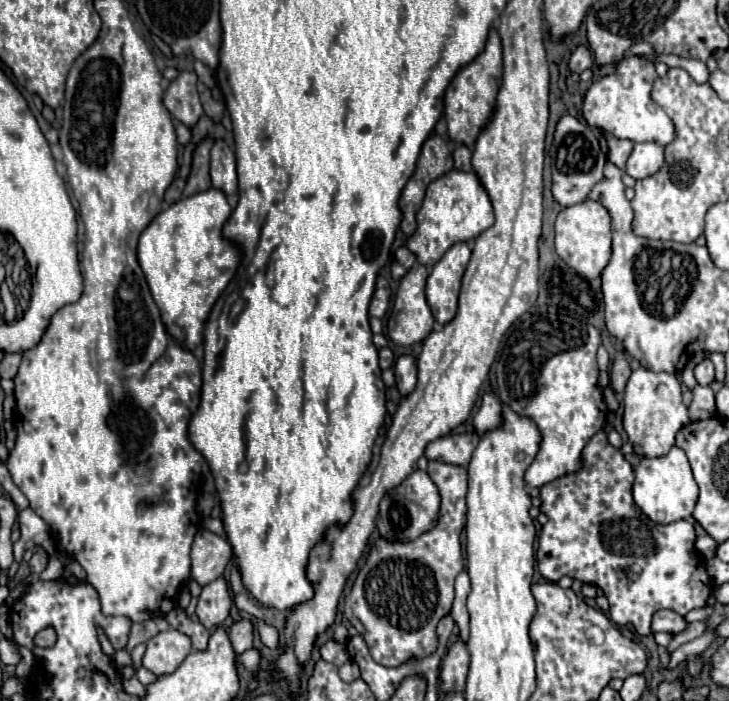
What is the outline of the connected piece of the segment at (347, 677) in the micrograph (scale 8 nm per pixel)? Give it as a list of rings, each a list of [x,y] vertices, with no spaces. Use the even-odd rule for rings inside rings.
[[[354,661],[344,663],[344,665],[340,667],[340,677],[342,677],[344,681],[356,681],[356,679],[360,679],[360,669],[358,669],[358,665],[356,665]]]

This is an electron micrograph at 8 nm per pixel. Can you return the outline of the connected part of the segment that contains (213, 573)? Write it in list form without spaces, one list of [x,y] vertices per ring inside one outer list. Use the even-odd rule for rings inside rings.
[[[200,531],[192,543],[192,579],[204,587],[218,579],[232,555],[232,549],[226,539],[210,533]]]

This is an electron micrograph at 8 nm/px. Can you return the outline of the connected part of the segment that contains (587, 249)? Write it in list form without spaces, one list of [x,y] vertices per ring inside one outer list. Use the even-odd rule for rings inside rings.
[[[590,199],[562,209],[556,217],[556,253],[570,269],[580,273],[582,277],[586,279],[600,277],[612,257],[610,213],[600,203]]]

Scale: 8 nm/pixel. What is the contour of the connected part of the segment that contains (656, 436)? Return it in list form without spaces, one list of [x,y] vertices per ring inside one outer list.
[[[644,367],[632,371],[626,383],[626,391],[624,391],[622,423],[638,455],[660,457],[662,453],[668,453],[674,445],[674,437],[678,429],[690,423],[688,409],[682,403],[682,389],[680,389],[678,375],[676,373],[654,373]]]

